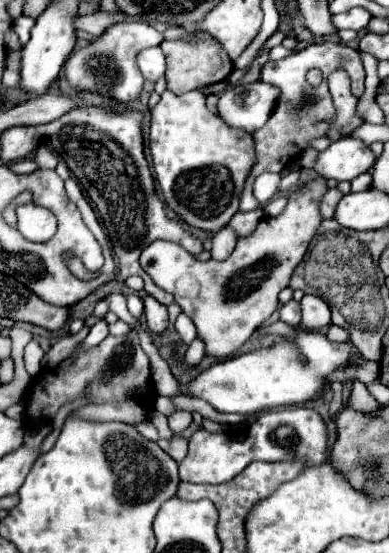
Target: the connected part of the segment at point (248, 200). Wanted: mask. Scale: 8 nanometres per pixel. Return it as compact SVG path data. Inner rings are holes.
M325 40L325 42L319 42L319 44L311 44L311 46L307 46L299 52L283 58L283 60L267 62L263 66L259 80L275 86L279 90L279 98L277 98L275 110L273 110L271 118L267 120L267 124L253 134L257 162L253 166L247 182L245 182L245 188L243 188L243 198L241 198L241 204L239 204L241 212L249 212L249 210L259 208L259 202L251 194L251 182L255 180L255 176L259 176L263 172L281 172L287 164L295 162L307 148L311 148L311 144L309 144L311 140L321 138L329 132L329 126L335 120L335 104L333 104L333 98L331 98L329 88L327 88L327 76L333 70L337 70L339 66L345 66L345 70L351 78L353 94L361 96L363 94L363 82L365 82L363 62L361 62L359 52L345 46L345 44ZM341 58L345 58L347 62L341 64ZM311 68L319 68L323 72L323 80L321 80L319 86L307 84L305 74Z

